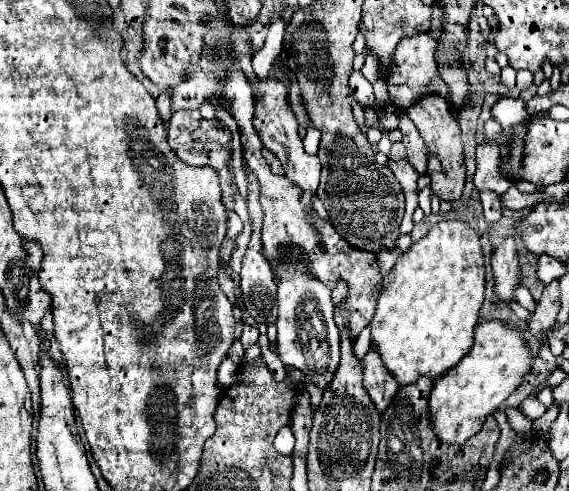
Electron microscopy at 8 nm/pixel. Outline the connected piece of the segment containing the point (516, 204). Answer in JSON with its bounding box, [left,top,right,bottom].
[501,187,547,211]

